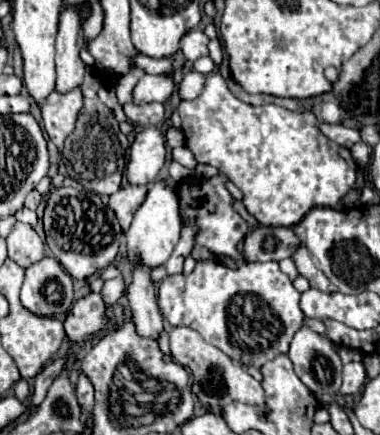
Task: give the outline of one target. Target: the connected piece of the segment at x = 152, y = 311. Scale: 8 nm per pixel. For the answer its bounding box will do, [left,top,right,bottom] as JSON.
[127,267,163,339]

